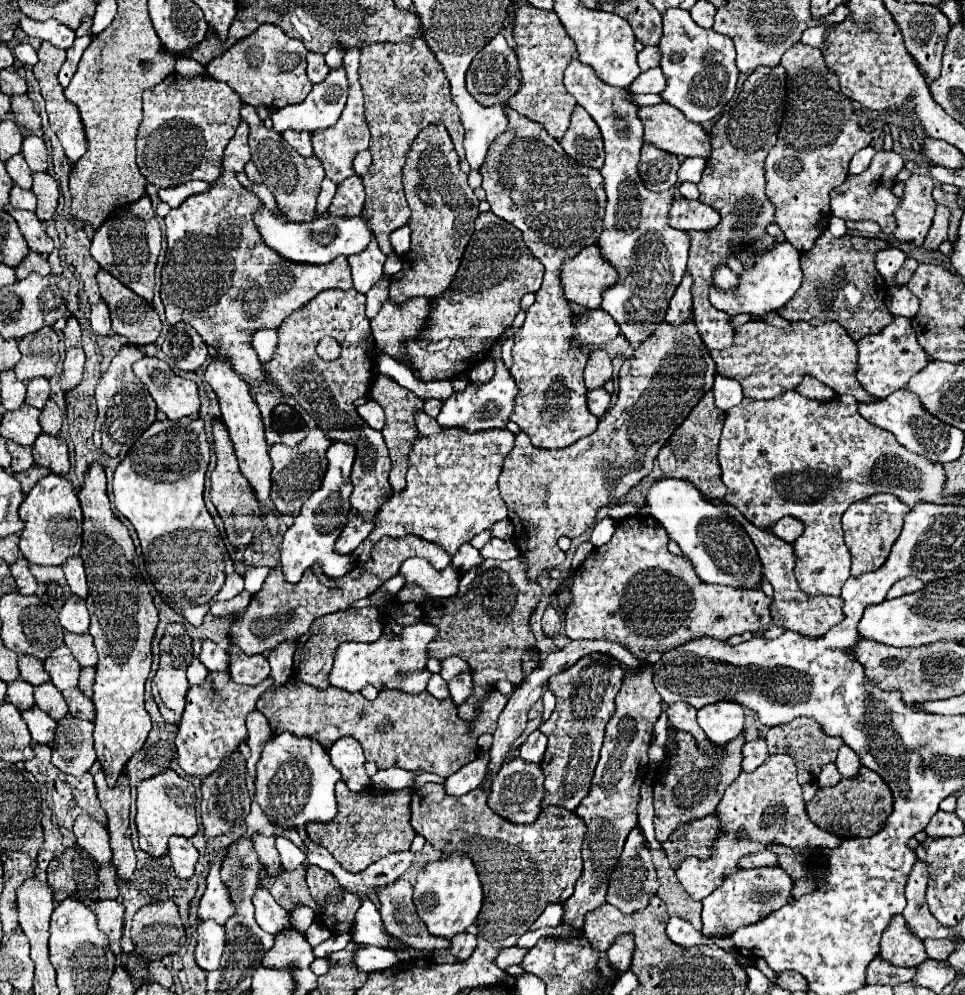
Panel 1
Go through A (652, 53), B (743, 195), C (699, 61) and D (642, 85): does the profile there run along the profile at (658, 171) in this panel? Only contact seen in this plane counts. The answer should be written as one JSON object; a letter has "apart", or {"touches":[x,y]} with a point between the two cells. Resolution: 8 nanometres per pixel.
{"A":"apart","B":"apart","C":"apart","D":"apart"}

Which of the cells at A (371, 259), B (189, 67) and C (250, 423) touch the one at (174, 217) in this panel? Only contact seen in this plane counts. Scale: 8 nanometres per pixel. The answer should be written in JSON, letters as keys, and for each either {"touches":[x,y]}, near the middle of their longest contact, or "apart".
{"A":{"touches":[350,272]},"B":"apart","C":{"touches":[230,365]}}

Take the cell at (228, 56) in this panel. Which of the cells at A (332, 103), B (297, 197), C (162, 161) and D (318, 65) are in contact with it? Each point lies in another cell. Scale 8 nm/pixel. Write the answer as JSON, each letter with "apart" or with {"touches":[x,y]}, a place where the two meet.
{"A":{"touches":[295,103]},"B":{"touches":[249,105]},"C":{"touches":[227,84]},"D":{"touches":[306,69]}}

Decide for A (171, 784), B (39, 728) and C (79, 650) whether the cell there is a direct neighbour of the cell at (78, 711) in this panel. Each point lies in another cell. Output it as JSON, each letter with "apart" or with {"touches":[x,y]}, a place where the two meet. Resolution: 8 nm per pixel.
{"A":"apart","B":"apart","C":"apart"}

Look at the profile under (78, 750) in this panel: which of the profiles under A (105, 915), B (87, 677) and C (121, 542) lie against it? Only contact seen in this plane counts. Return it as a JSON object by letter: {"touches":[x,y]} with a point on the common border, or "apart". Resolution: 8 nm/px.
{"A":"apart","B":"apart","C":{"touches":[93,741]}}

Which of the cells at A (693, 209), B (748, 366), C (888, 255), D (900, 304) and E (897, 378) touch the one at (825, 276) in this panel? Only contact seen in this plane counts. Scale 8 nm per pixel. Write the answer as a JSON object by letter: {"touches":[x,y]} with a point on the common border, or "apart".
{"A":"apart","B":{"touches":[827,321]},"C":{"touches":[877,269]},"D":{"touches":[884,303]},"E":{"touches":[879,331]}}

